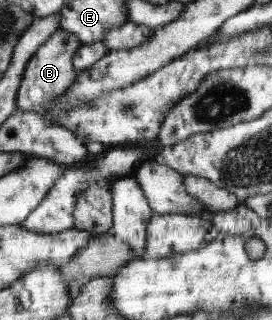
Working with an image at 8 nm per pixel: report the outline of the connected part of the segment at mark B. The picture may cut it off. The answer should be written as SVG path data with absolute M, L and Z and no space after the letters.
M57 28L57 31L47 38L47 41L37 49L33 57L27 62L17 90L17 110L43 112L51 100L66 93L66 90L72 87L79 74L79 71L74 68L74 55L81 44L74 33L63 28Z

